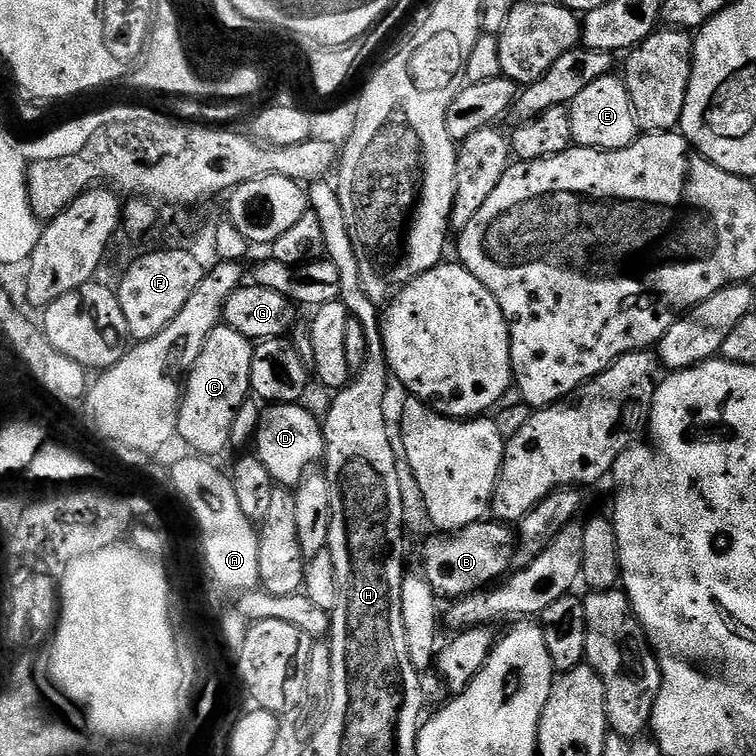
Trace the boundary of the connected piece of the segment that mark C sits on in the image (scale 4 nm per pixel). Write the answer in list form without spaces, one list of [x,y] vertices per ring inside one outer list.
[[[227,326],[215,328],[210,338],[206,338],[206,346],[202,354],[198,354],[198,362],[194,362],[186,377],[176,423],[178,435],[185,440],[193,453],[212,458],[215,457],[215,452],[229,447],[230,426],[234,422],[234,414],[250,396],[253,347],[253,341]]]

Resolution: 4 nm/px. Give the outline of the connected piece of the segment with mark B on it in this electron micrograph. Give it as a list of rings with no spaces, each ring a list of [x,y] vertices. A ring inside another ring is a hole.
[[[481,522],[466,526],[461,532],[432,534],[420,552],[419,571],[425,582],[432,587],[433,593],[440,598],[445,596],[445,601],[451,602],[460,599],[461,596],[468,596],[472,592],[495,585],[505,575],[504,570],[514,556],[514,532],[508,528],[511,527],[504,522]]]

